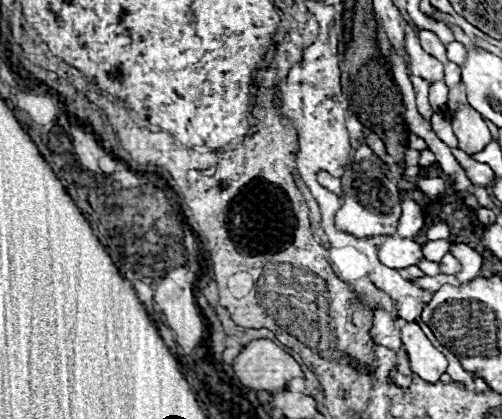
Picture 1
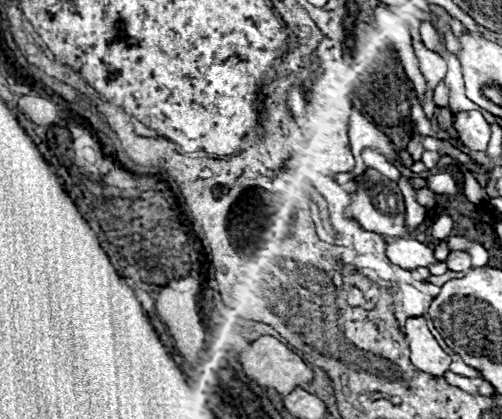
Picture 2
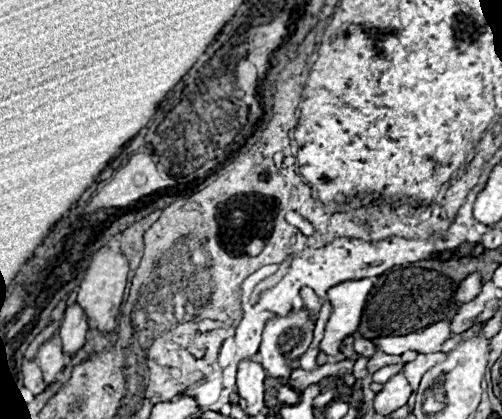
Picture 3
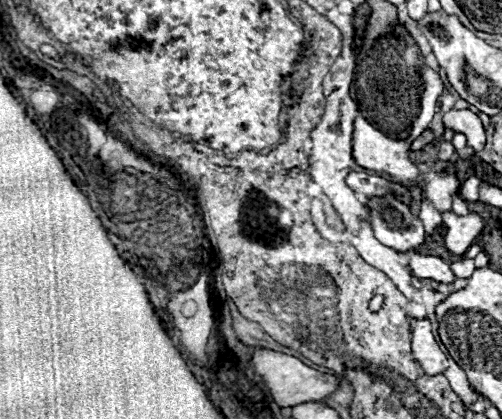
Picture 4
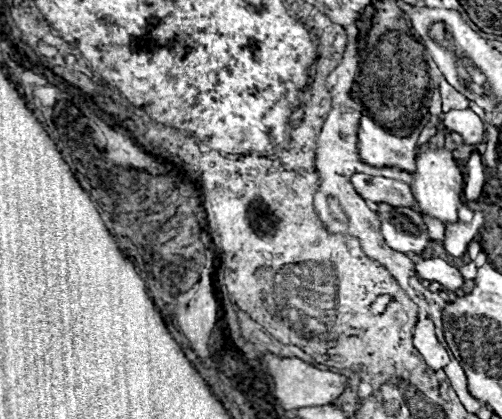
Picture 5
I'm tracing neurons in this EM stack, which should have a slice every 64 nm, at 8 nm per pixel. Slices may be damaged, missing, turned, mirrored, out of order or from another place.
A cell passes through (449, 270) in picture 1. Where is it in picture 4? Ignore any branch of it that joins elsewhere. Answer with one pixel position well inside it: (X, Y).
(463, 270)

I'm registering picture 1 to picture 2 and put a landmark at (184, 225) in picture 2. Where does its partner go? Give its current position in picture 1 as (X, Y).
(186, 220)

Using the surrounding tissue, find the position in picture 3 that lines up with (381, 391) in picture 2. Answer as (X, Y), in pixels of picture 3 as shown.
(113, 388)

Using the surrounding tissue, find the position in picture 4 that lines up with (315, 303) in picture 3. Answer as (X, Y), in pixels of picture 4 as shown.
(360, 177)

